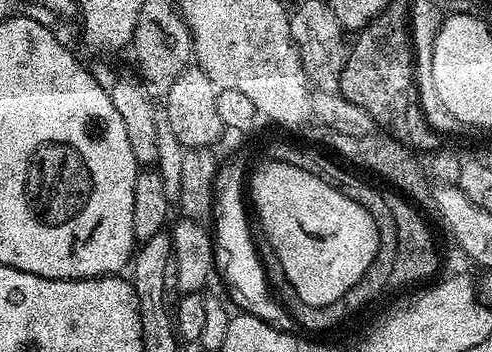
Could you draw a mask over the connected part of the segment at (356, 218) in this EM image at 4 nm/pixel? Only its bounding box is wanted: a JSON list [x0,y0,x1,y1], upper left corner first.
[249,158,379,306]

